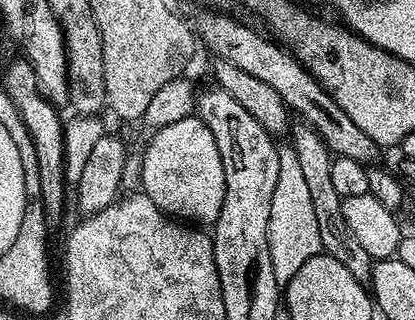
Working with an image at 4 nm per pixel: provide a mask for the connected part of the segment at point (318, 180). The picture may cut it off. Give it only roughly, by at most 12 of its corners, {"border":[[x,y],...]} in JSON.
{"border":[[300,125],[290,144],[309,185],[321,250],[360,282],[372,257],[346,227],[332,154]]}

